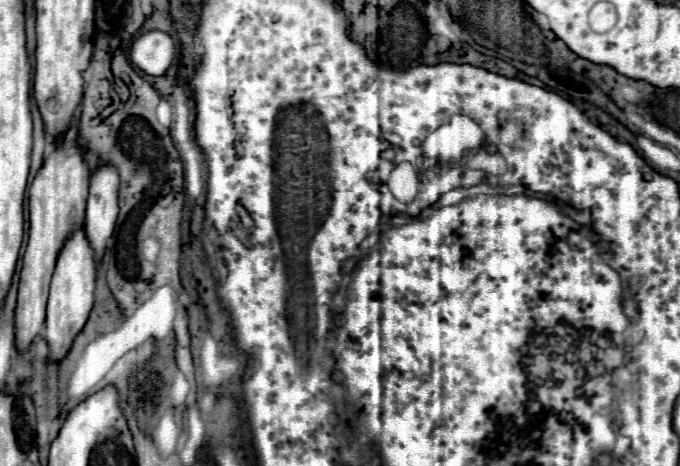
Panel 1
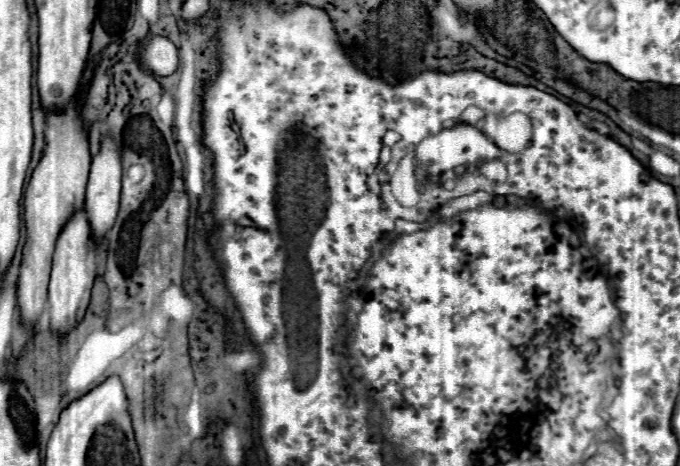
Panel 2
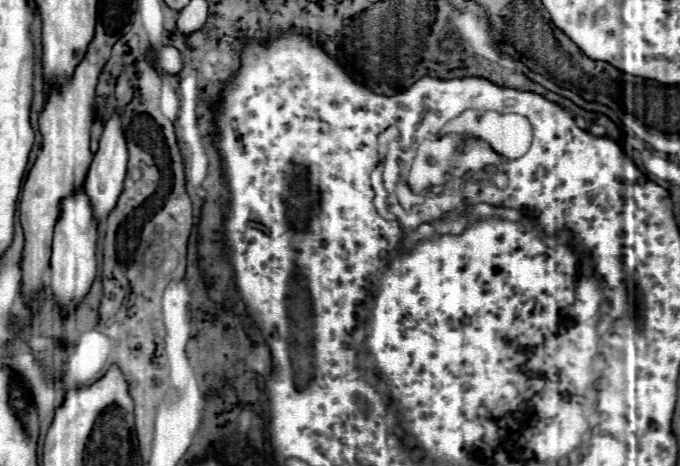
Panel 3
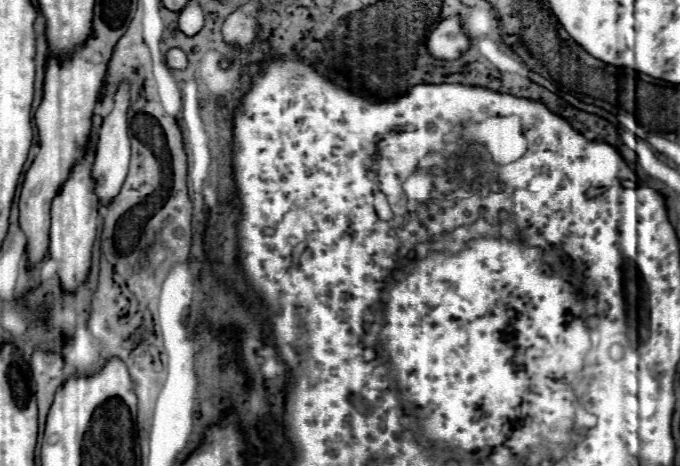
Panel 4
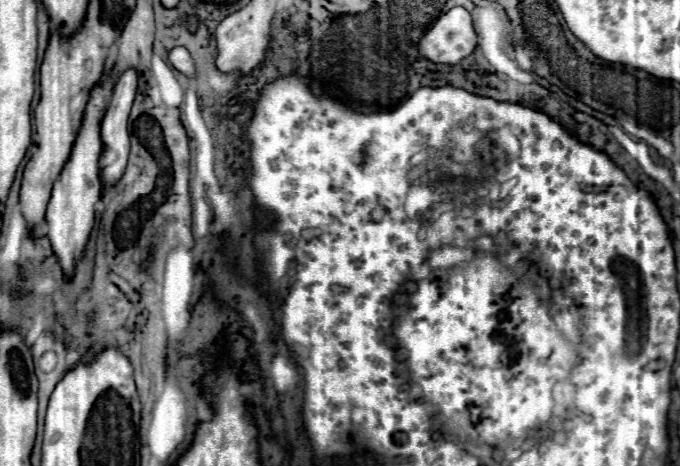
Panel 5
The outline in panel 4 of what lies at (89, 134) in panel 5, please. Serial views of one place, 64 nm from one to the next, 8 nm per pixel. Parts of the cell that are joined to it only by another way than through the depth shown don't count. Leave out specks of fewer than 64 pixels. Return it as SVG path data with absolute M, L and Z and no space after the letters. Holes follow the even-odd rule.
M86 148L86 156L72 170L68 182L62 186L58 196L52 202L52 228L50 228L50 258L56 262L58 282L62 292L76 292L90 274L92 266L92 246L96 238L96 220L98 220L98 198L92 190L92 162L94 150Z

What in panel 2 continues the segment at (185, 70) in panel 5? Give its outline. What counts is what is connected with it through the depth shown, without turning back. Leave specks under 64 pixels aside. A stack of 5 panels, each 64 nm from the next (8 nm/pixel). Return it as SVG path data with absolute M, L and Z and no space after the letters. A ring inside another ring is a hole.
M147 36L140 44L138 62L156 76L168 76L178 66L178 49L167 37Z

